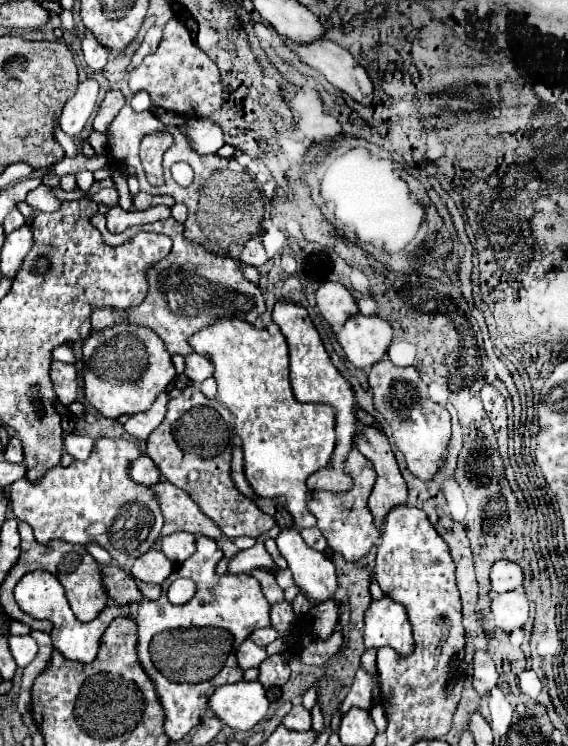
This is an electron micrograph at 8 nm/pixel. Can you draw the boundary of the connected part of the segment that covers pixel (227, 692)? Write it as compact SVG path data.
M246 680L218 686L208 698L208 710L234 730L250 730L268 712L266 690L260 682Z

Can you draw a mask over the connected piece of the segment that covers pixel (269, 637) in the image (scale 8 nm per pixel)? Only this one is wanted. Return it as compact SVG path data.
M270 626L270 628L260 628L260 630L254 630L252 634L250 634L250 640L252 642L256 642L258 646L262 646L262 648L266 648L270 642L274 642L278 638L278 632Z

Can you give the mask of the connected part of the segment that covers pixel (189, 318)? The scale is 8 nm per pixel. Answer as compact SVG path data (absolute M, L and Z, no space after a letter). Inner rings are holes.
M94 214L90 222L100 230L104 242L108 246L120 246L134 238L138 232L160 232L172 238L172 250L166 258L156 262L148 268L146 280L148 280L148 296L140 306L132 306L128 310L118 308L94 308L92 310L92 328L104 330L106 326L112 326L116 322L134 322L138 326L148 326L156 330L156 334L164 340L170 354L184 354L188 356L192 348L188 346L188 338L200 330L200 326L208 326L216 322L216 318L228 316L228 318L240 318L250 324L256 322L256 318L264 312L264 298L260 294L260 288L252 284L242 274L242 262L224 254L212 254L206 248L202 248L196 242L190 242L184 236L184 224L176 222L174 218L168 218L164 222L144 224L128 228L122 234L112 234L106 228L106 218L102 214Z

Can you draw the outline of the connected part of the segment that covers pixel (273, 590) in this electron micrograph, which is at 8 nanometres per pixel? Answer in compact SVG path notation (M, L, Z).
M258 568L258 570L252 570L250 576L254 576L254 578L260 582L262 592L264 592L264 596L268 598L270 604L276 604L276 602L282 602L282 600L284 600L284 590L276 584L276 578L274 578L272 572Z

